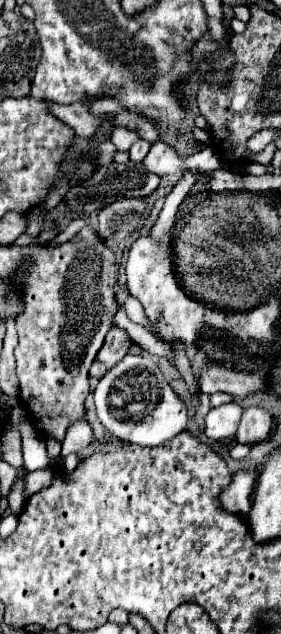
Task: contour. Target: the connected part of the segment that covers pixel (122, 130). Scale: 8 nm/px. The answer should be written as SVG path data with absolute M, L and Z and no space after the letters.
M117 127L117 129L113 129L113 133L111 133L109 139L117 147L117 151L129 151L129 145L133 141L137 141L137 133L131 131L131 129L127 129L127 127Z

